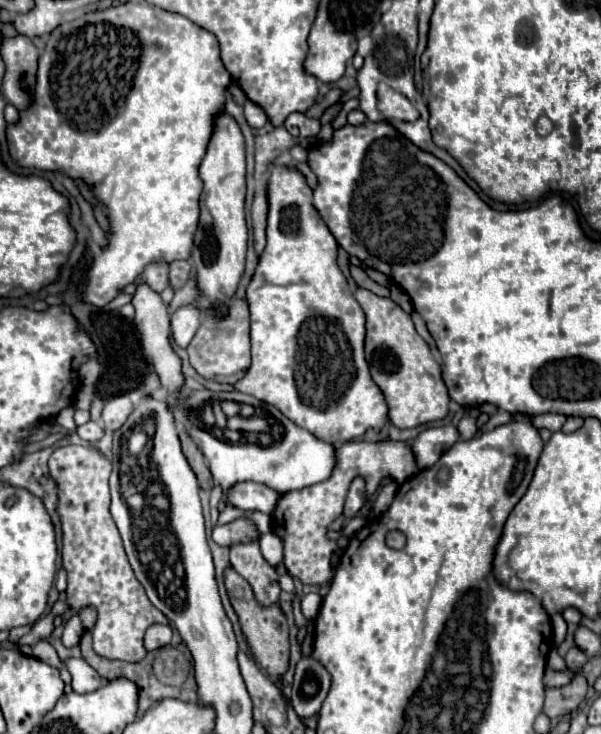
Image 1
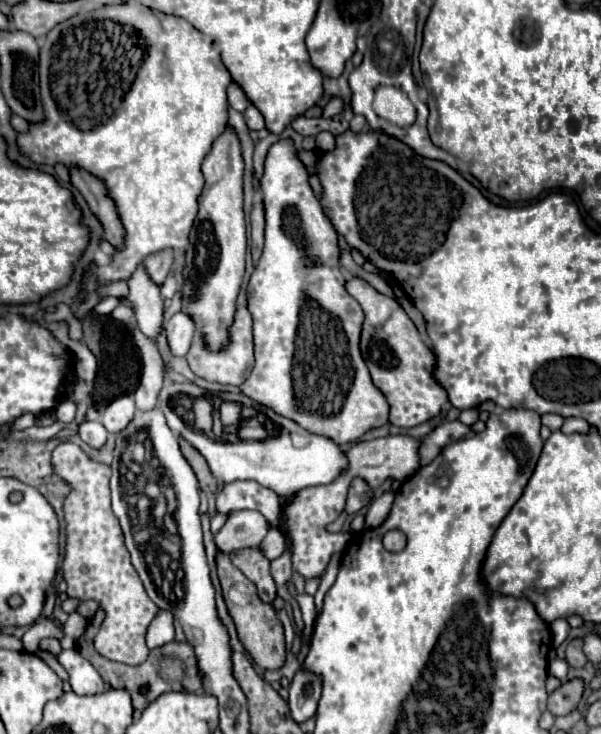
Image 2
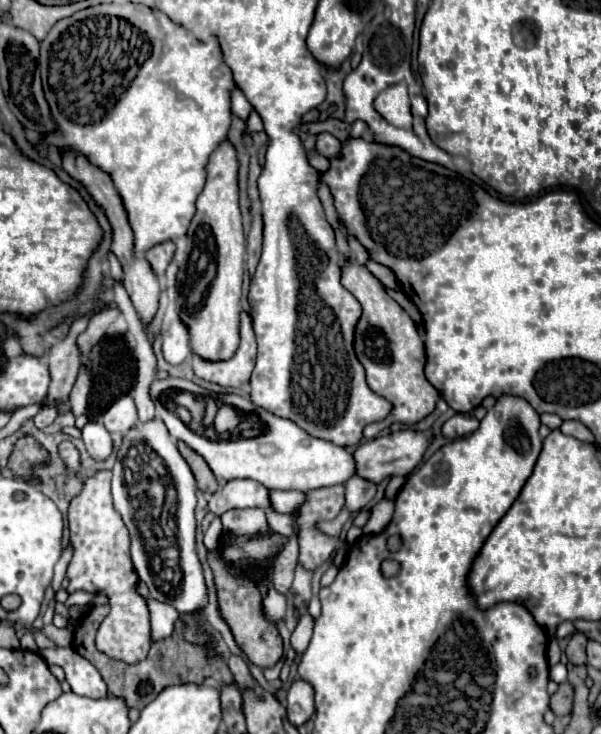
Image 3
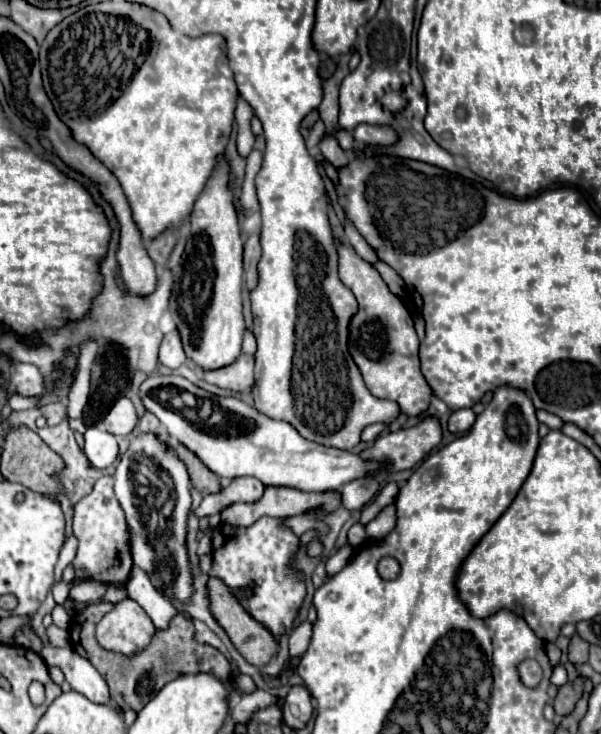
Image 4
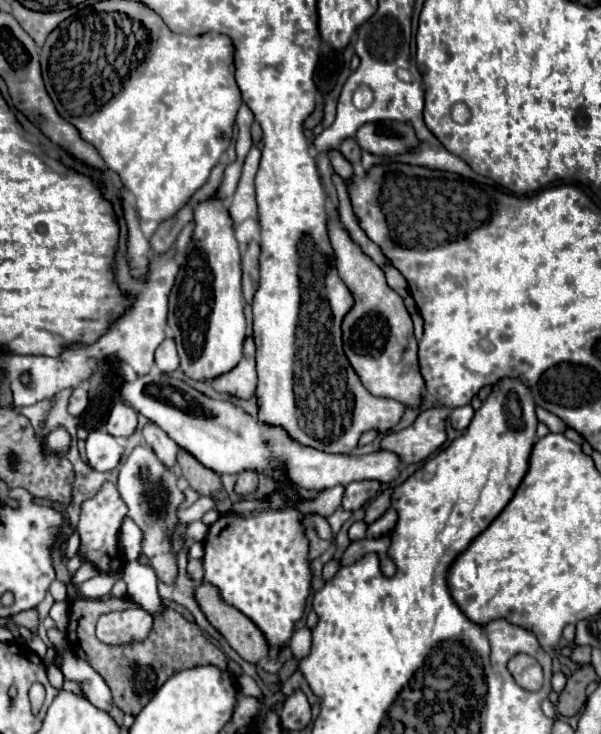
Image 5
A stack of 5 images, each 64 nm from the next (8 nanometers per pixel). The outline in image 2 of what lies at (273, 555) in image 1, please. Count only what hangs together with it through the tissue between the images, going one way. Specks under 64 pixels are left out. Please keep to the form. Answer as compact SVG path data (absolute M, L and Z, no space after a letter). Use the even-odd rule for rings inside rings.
M270 528L268 534L266 534L266 538L264 538L262 544L260 544L260 550L262 550L262 554L264 554L268 560L274 560L274 558L282 556L284 550L286 550L286 542L284 542L284 536L280 534L280 530Z

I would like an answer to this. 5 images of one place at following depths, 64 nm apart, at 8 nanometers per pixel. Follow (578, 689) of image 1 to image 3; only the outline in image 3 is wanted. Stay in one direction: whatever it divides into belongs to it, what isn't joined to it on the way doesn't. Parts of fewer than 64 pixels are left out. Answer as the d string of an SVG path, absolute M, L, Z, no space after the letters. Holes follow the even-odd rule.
M570 682L560 684L558 692L550 698L550 708L556 716L566 716L572 712L572 702L574 702L574 686Z

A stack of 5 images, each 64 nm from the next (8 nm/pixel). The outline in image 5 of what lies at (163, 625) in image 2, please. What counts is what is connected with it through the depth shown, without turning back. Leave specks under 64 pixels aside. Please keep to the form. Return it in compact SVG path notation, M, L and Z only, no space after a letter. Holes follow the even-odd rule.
M128 562L122 574L126 586L128 586L128 596L132 602L136 602L140 608L144 608L148 614L154 618L164 612L166 604L162 602L158 588L156 588L156 574L150 566L140 564L140 562Z

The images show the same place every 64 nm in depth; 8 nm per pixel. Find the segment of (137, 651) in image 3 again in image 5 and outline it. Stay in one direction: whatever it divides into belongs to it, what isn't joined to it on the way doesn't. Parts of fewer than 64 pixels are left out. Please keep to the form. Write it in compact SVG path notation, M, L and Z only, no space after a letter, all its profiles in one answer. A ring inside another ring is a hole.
M104 482L100 486L100 490L96 492L96 496L88 498L80 506L80 520L78 520L76 532L80 534L82 542L80 542L78 554L84 562L92 564L102 574L114 574L126 566L126 558L120 548L120 528L122 528L122 520L124 520L126 512L128 512L128 508L122 502L122 498L118 496L118 490L112 482ZM126 608L122 612L108 612L96 624L96 636L110 646L142 642L152 630L154 618L142 608Z

